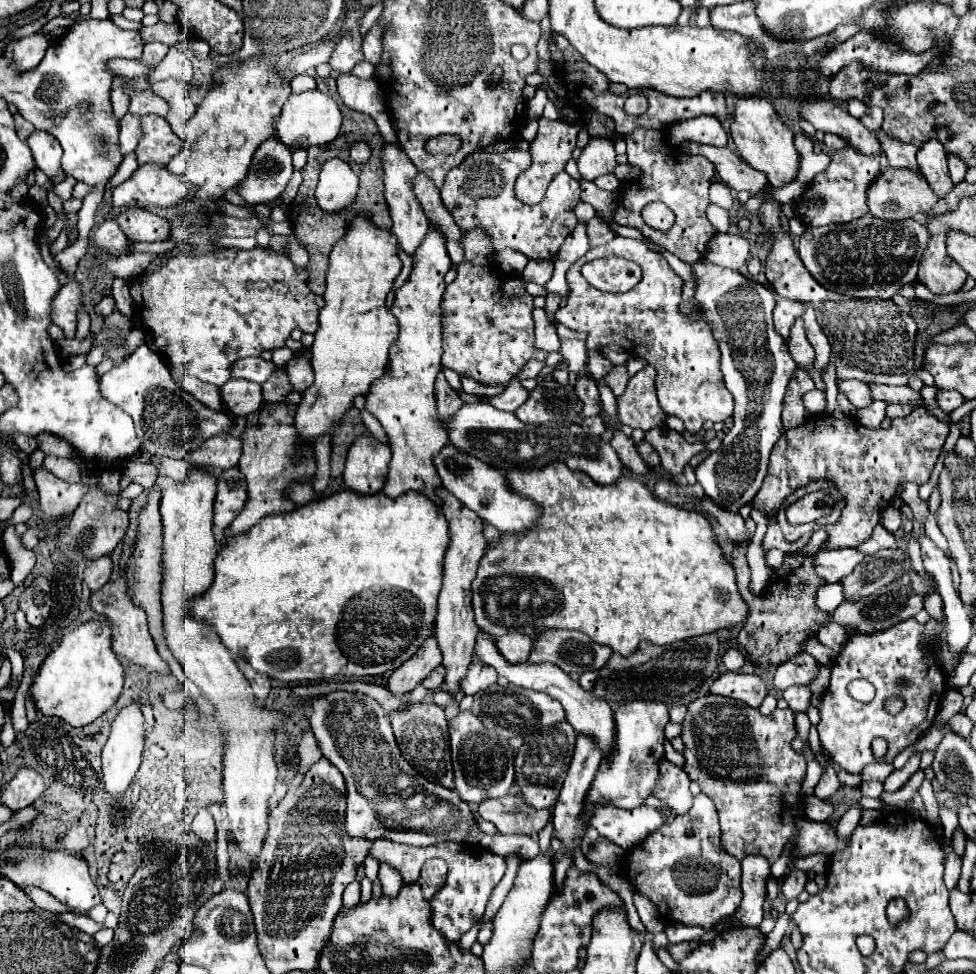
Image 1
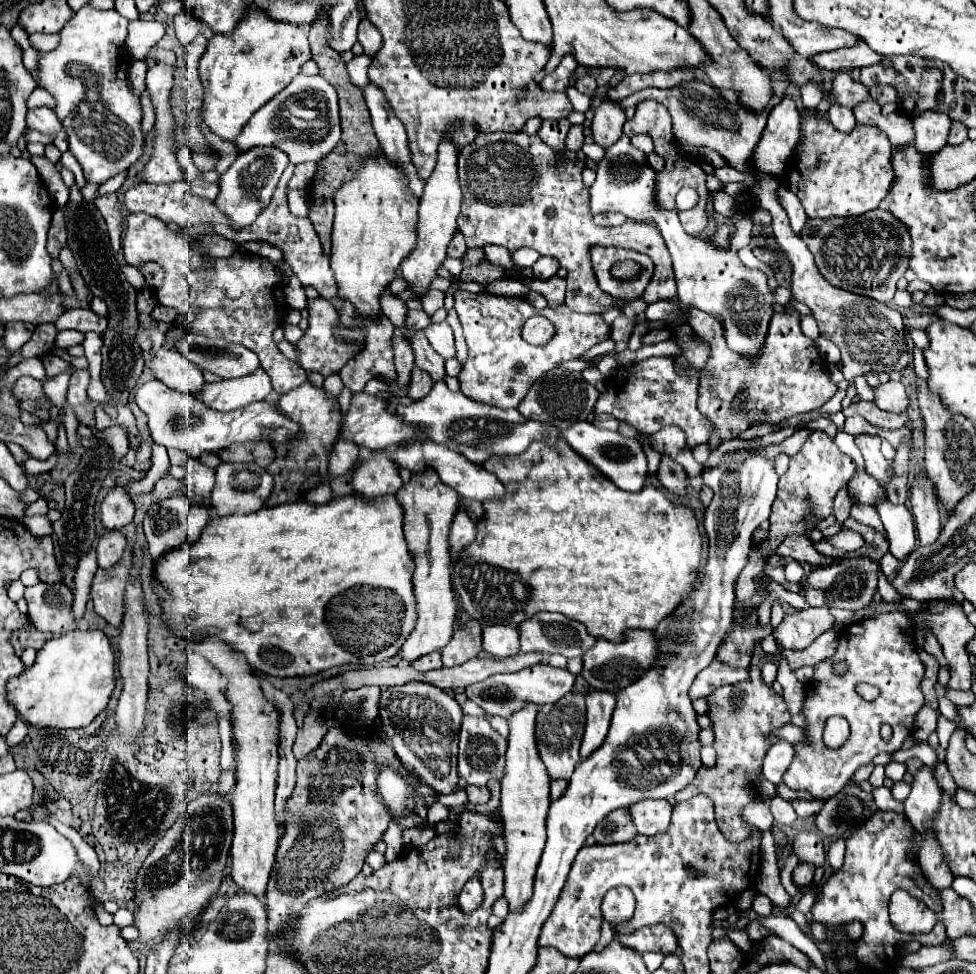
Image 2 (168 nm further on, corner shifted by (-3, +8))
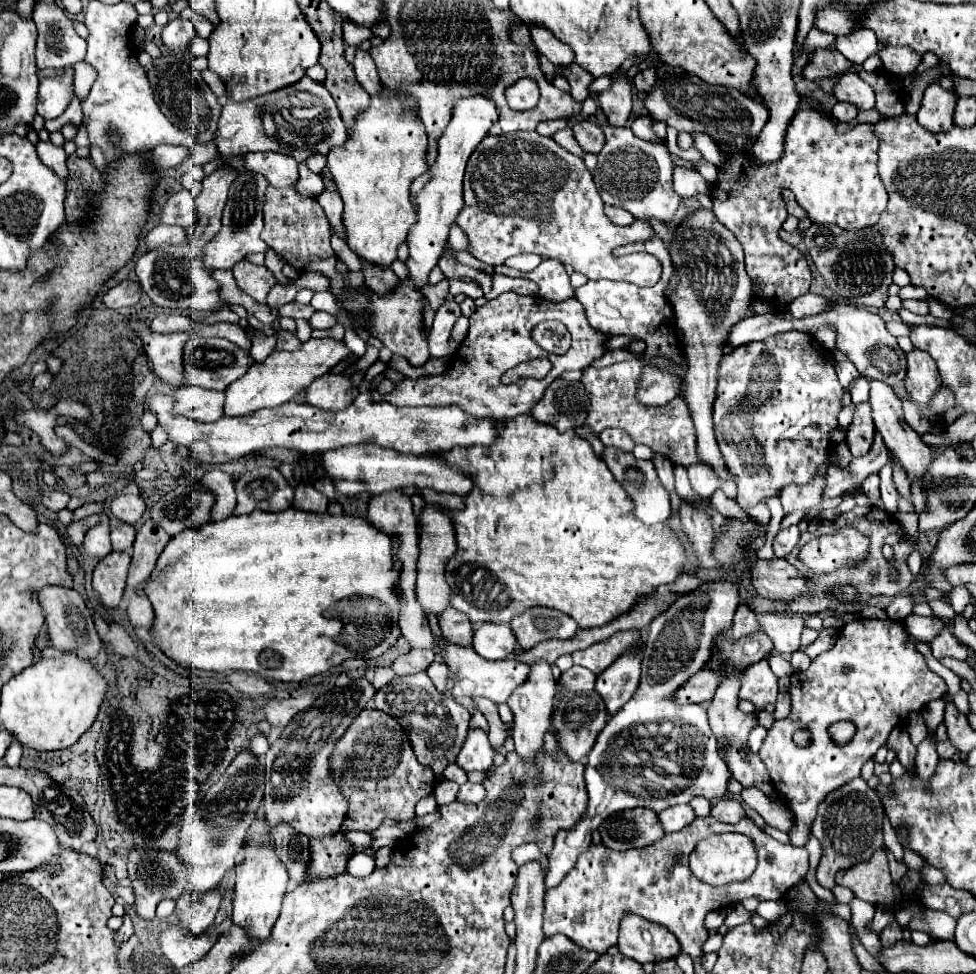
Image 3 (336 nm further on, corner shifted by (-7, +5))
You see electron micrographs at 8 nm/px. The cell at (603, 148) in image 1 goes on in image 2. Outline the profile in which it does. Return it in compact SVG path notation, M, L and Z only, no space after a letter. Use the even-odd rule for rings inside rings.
M603 100L601 106L595 110L595 118L591 124L593 142L607 150L621 138L623 124L625 124L625 112L621 110L621 106L617 106L617 102L613 100Z

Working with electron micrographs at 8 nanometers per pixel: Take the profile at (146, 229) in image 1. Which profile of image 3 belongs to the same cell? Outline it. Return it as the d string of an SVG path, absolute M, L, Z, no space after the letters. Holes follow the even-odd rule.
M181 189L177 195L173 195L161 213L161 223L167 225L179 225L183 229L195 227L197 225L197 207L195 207L195 197L187 191Z

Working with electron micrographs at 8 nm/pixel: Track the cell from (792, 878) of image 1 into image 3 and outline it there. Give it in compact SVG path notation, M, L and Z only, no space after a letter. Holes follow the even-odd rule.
M861 777L845 783L843 787L835 789L833 793L829 793L825 797L825 801L819 805L813 829L837 829L837 845L833 845L837 849L831 849L829 855L825 851L825 855L821 857L821 863L817 869L819 885L833 889L835 877L839 871L843 871L843 869L847 871L849 867L853 867L857 863L869 861L877 849L885 847L885 843L883 843L883 817L885 817L885 813L881 809L881 799ZM841 841L845 843L843 851L839 849Z

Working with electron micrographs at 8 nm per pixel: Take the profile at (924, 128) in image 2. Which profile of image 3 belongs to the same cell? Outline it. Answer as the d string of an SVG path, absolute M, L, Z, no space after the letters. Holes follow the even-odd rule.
M933 83L925 89L921 109L917 113L917 121L937 133L937 131L949 131L953 127L953 109L955 109L957 97L941 87L939 83Z

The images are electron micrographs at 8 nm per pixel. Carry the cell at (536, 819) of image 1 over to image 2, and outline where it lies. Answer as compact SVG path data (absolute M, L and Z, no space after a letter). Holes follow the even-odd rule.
M485 786L473 788L473 790L467 788L467 794L469 794L469 802L471 804L487 804L491 800L491 792Z

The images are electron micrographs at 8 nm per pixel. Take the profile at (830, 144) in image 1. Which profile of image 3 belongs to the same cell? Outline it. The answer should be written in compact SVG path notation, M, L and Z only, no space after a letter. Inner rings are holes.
M837 101L837 103L833 105L833 117L835 117L837 121L853 121L853 119L857 117L857 113L859 113L859 109L857 109L857 105L853 105L853 103Z

